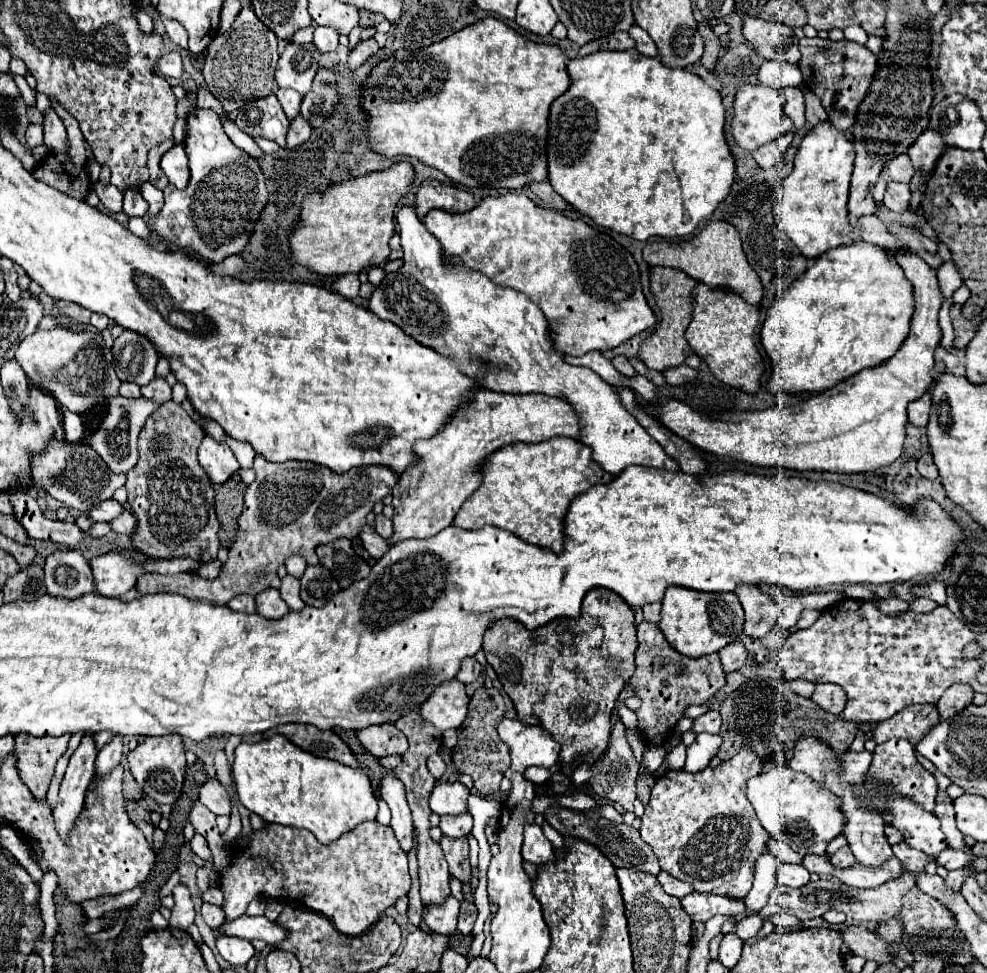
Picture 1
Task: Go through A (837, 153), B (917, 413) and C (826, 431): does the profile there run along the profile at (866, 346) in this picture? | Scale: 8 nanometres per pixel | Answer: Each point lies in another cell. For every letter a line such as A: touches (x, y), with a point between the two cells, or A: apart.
A: touches (833, 248)
B: apart
C: touches (901, 342)

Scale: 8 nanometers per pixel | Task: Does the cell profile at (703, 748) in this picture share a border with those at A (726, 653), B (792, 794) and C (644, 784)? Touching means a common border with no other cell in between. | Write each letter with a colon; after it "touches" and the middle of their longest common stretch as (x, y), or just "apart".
A: apart
B: apart
C: apart

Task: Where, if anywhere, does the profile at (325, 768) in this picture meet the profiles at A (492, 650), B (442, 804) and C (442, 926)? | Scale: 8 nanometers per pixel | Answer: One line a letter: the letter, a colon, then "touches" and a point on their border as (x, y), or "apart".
A: apart
B: apart
C: apart

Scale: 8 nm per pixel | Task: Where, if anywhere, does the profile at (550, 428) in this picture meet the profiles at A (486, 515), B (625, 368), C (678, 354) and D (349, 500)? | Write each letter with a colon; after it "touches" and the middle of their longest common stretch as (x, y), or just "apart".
A: touches (499, 449)
B: apart
C: apart
D: touches (395, 485)

